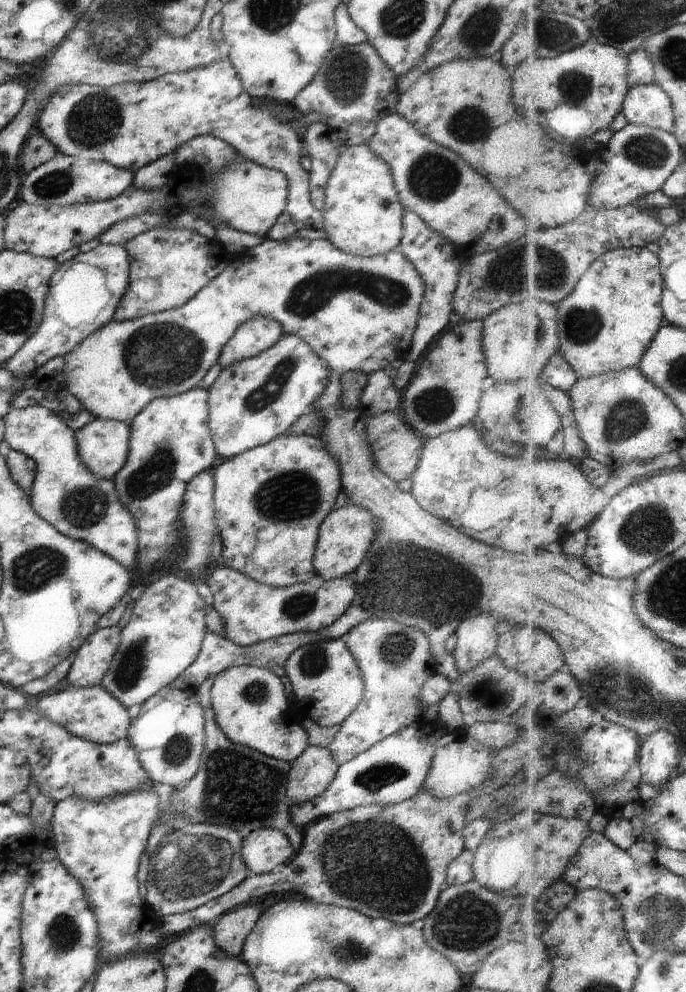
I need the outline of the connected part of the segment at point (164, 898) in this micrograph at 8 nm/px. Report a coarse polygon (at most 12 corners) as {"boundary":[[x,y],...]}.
{"boundary":[[212,823],[151,854],[153,916],[206,904],[249,876],[238,831]]}

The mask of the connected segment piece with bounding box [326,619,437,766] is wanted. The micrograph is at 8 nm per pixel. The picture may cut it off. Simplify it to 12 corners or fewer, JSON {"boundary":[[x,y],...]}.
{"boundary":[[364,621],[339,639],[365,689],[326,746],[338,766],[416,722],[427,635]]}

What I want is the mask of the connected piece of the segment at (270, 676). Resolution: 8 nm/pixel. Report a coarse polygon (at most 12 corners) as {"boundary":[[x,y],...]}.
{"boundary":[[254,665],[213,678],[233,743],[291,763],[308,735],[280,679]]}

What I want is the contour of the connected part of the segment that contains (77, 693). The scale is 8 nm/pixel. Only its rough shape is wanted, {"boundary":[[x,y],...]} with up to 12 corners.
{"boundary":[[100,685],[69,686],[37,707],[96,744],[126,739],[127,708]]}

